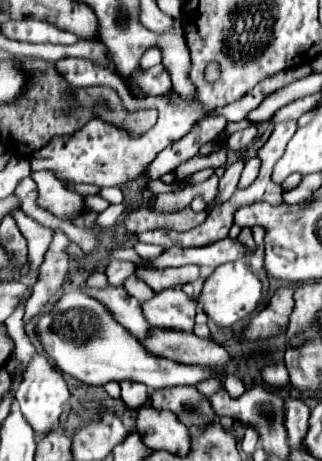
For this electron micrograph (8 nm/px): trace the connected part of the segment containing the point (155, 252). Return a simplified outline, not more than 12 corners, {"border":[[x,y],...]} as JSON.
{"border":[[138,243],[135,251],[144,258],[155,258],[164,247]]}

